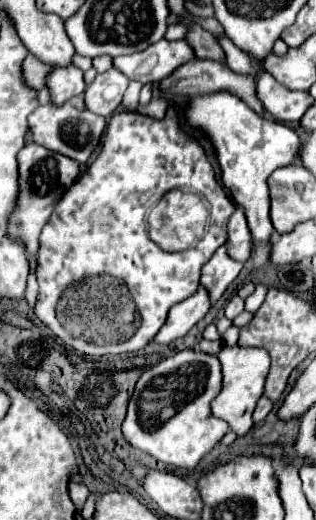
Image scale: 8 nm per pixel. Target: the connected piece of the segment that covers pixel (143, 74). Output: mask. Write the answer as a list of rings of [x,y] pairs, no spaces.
[[[160,39],[142,51],[114,57],[114,67],[122,71],[122,75],[126,75],[130,81],[156,85],[174,69],[188,63],[192,57],[194,51],[186,41]]]

